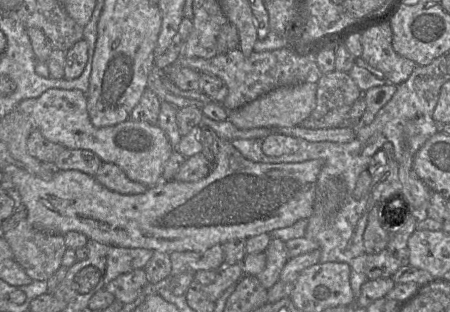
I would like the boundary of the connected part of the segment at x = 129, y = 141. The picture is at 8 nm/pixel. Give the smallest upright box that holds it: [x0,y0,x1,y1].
[16,88,175,188]

